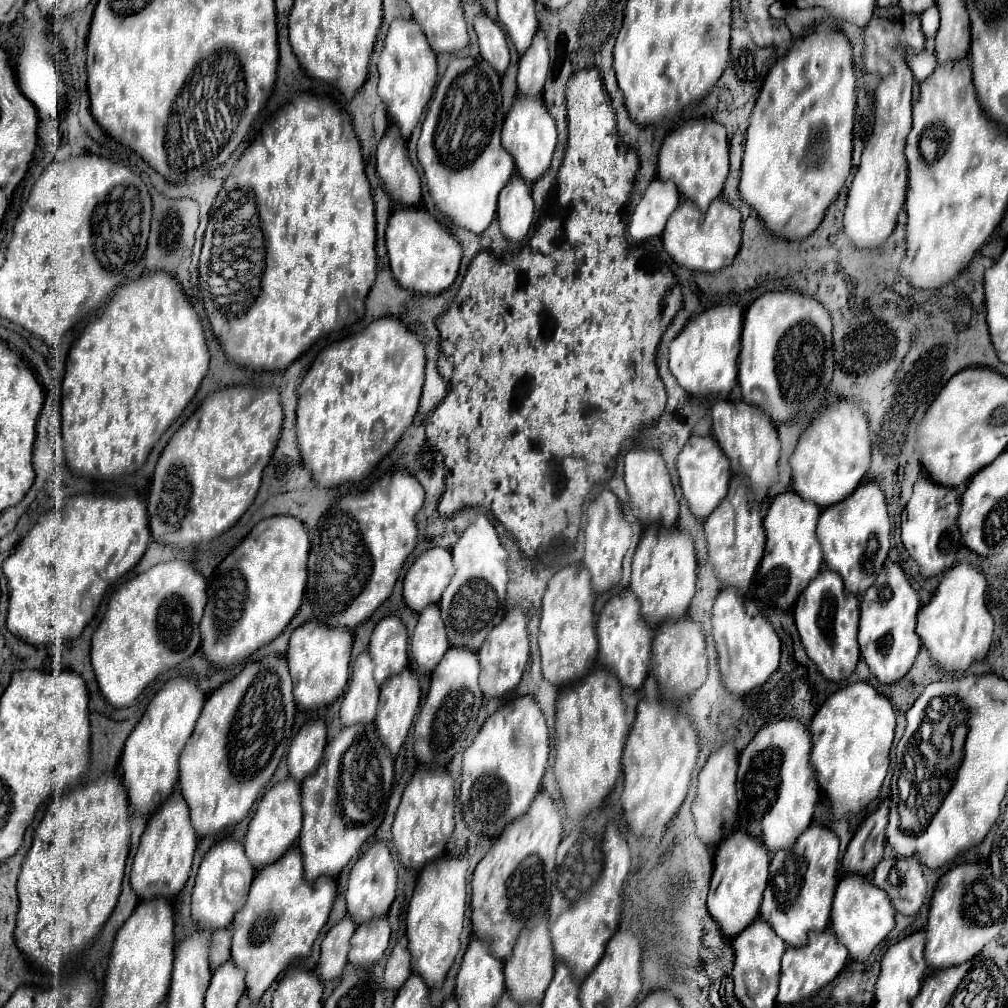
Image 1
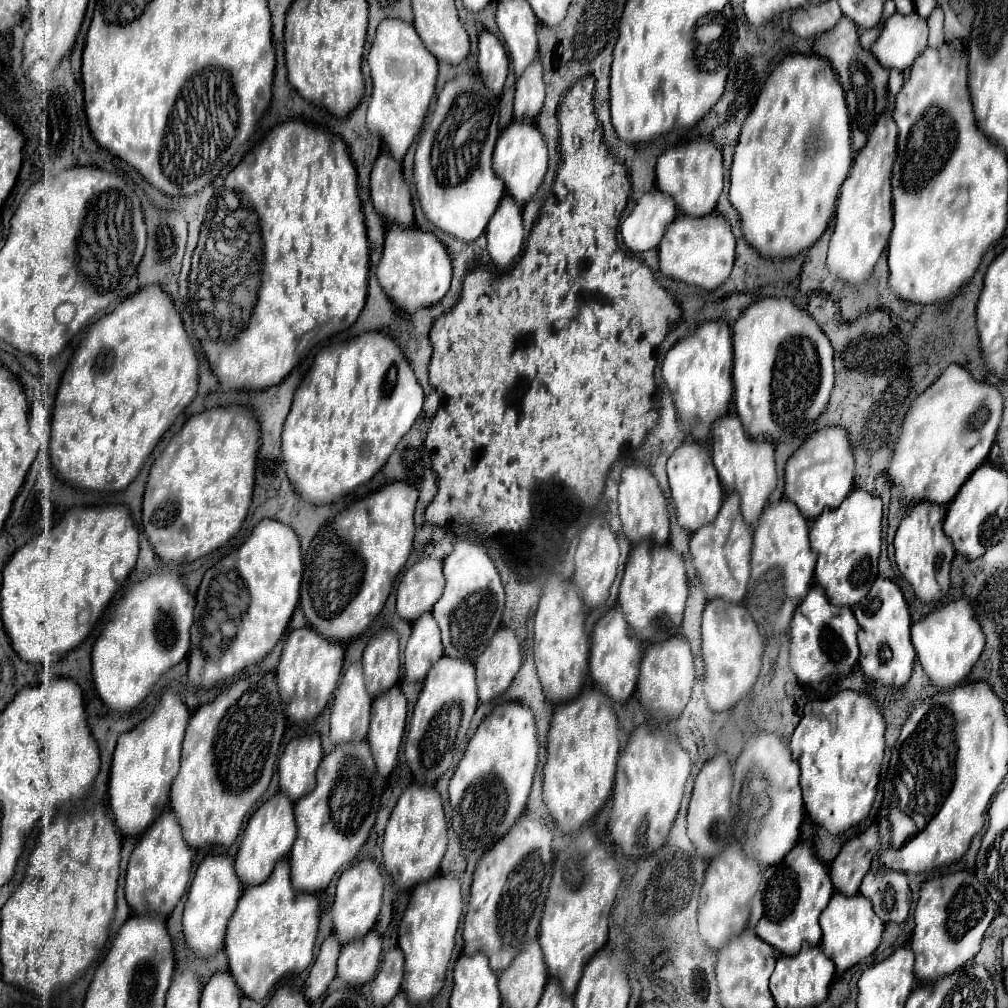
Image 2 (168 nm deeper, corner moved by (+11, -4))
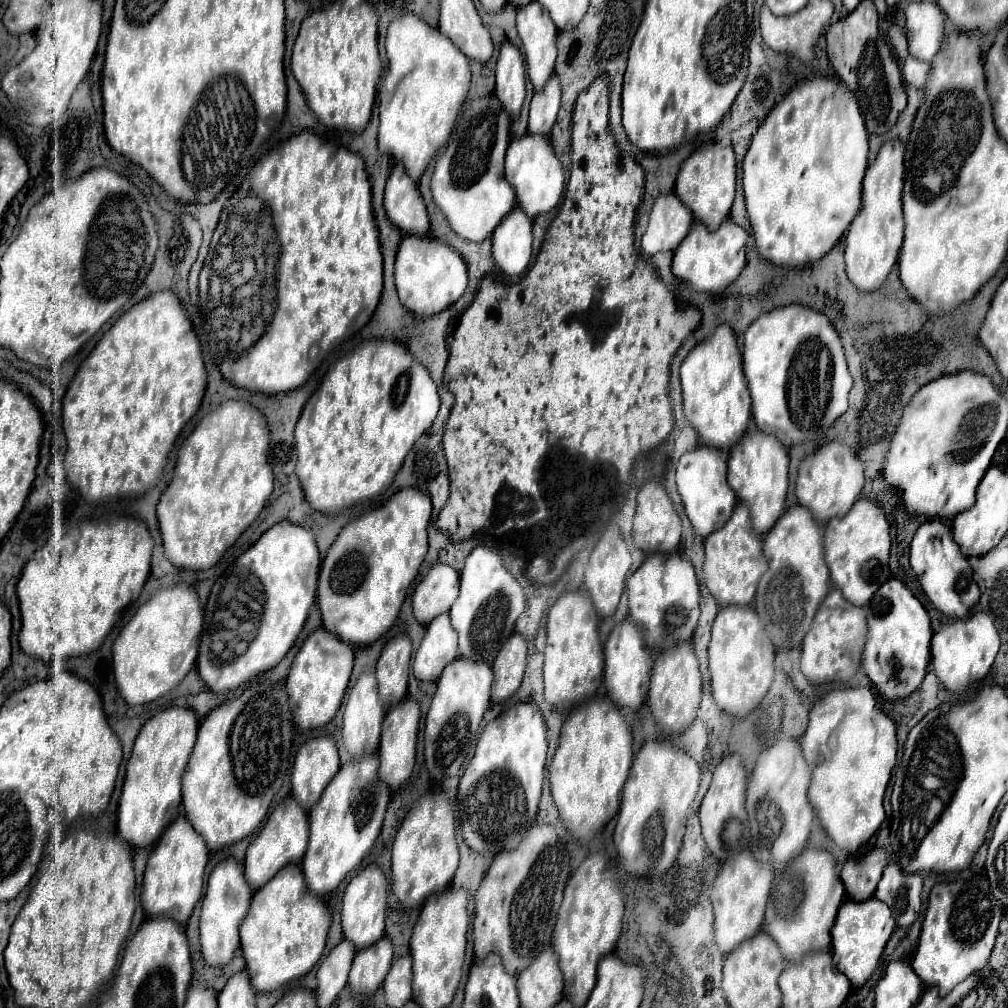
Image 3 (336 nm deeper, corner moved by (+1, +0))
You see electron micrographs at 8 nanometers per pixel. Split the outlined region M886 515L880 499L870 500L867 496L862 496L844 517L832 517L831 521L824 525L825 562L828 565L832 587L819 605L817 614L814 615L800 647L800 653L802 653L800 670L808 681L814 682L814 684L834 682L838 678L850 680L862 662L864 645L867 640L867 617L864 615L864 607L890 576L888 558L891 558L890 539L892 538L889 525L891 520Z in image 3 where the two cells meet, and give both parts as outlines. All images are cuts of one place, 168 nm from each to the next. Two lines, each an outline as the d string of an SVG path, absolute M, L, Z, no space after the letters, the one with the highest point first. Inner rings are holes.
M862 496L844 517L832 517L824 525L823 545L830 584L838 587L844 599L854 607L864 608L890 576L891 520L886 515L880 499L870 500Z
M832 586L825 596L817 614L814 615L808 632L800 647L800 670L814 684L834 682L834 680L850 680L860 662L867 640L867 617L864 608L854 607L844 599L838 587Z

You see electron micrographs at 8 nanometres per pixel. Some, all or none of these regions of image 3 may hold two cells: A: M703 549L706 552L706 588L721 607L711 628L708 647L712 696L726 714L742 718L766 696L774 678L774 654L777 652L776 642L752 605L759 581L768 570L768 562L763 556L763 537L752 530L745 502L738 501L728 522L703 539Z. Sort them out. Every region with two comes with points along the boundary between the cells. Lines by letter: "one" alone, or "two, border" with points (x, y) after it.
A: two, border (751, 604), (731, 604), (721, 607)

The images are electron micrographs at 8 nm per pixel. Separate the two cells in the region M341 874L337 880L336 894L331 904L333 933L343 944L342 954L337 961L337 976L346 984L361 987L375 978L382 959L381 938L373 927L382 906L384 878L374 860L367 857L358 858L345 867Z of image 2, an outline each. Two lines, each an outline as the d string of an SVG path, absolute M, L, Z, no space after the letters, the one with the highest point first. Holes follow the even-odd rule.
M358 858L345 867L337 880L336 894L331 904L333 933L338 941L345 945L347 942L361 941L370 933L376 924L376 919L382 906L382 890L384 878L372 858Z
M372 929L361 941L347 942L342 945L342 954L337 961L337 976L346 984L361 987L375 978L381 959L381 938Z

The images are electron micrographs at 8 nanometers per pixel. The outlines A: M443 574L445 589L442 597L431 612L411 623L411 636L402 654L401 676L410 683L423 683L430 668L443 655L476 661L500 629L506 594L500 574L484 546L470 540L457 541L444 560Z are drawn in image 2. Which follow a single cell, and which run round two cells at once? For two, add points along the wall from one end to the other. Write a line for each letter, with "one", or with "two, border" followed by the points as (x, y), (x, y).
A: two, border (431, 612), (431, 616), (439, 627), (444, 654)

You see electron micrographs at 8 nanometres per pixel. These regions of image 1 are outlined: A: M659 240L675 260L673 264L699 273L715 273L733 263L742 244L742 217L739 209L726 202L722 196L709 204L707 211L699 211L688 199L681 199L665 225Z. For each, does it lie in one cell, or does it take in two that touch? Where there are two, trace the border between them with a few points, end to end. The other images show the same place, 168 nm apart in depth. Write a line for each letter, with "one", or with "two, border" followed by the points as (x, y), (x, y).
A: one

